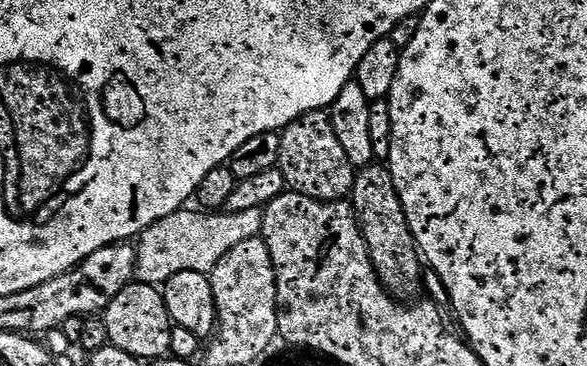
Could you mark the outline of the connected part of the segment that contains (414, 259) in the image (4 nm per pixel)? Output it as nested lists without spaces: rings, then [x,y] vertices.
[[[394,187],[375,188],[368,194],[367,201],[363,204],[361,231],[379,283],[400,302],[418,301],[419,291],[423,288],[425,264],[419,255],[419,249],[415,246],[415,240],[411,236],[403,207],[399,197],[395,195]]]

